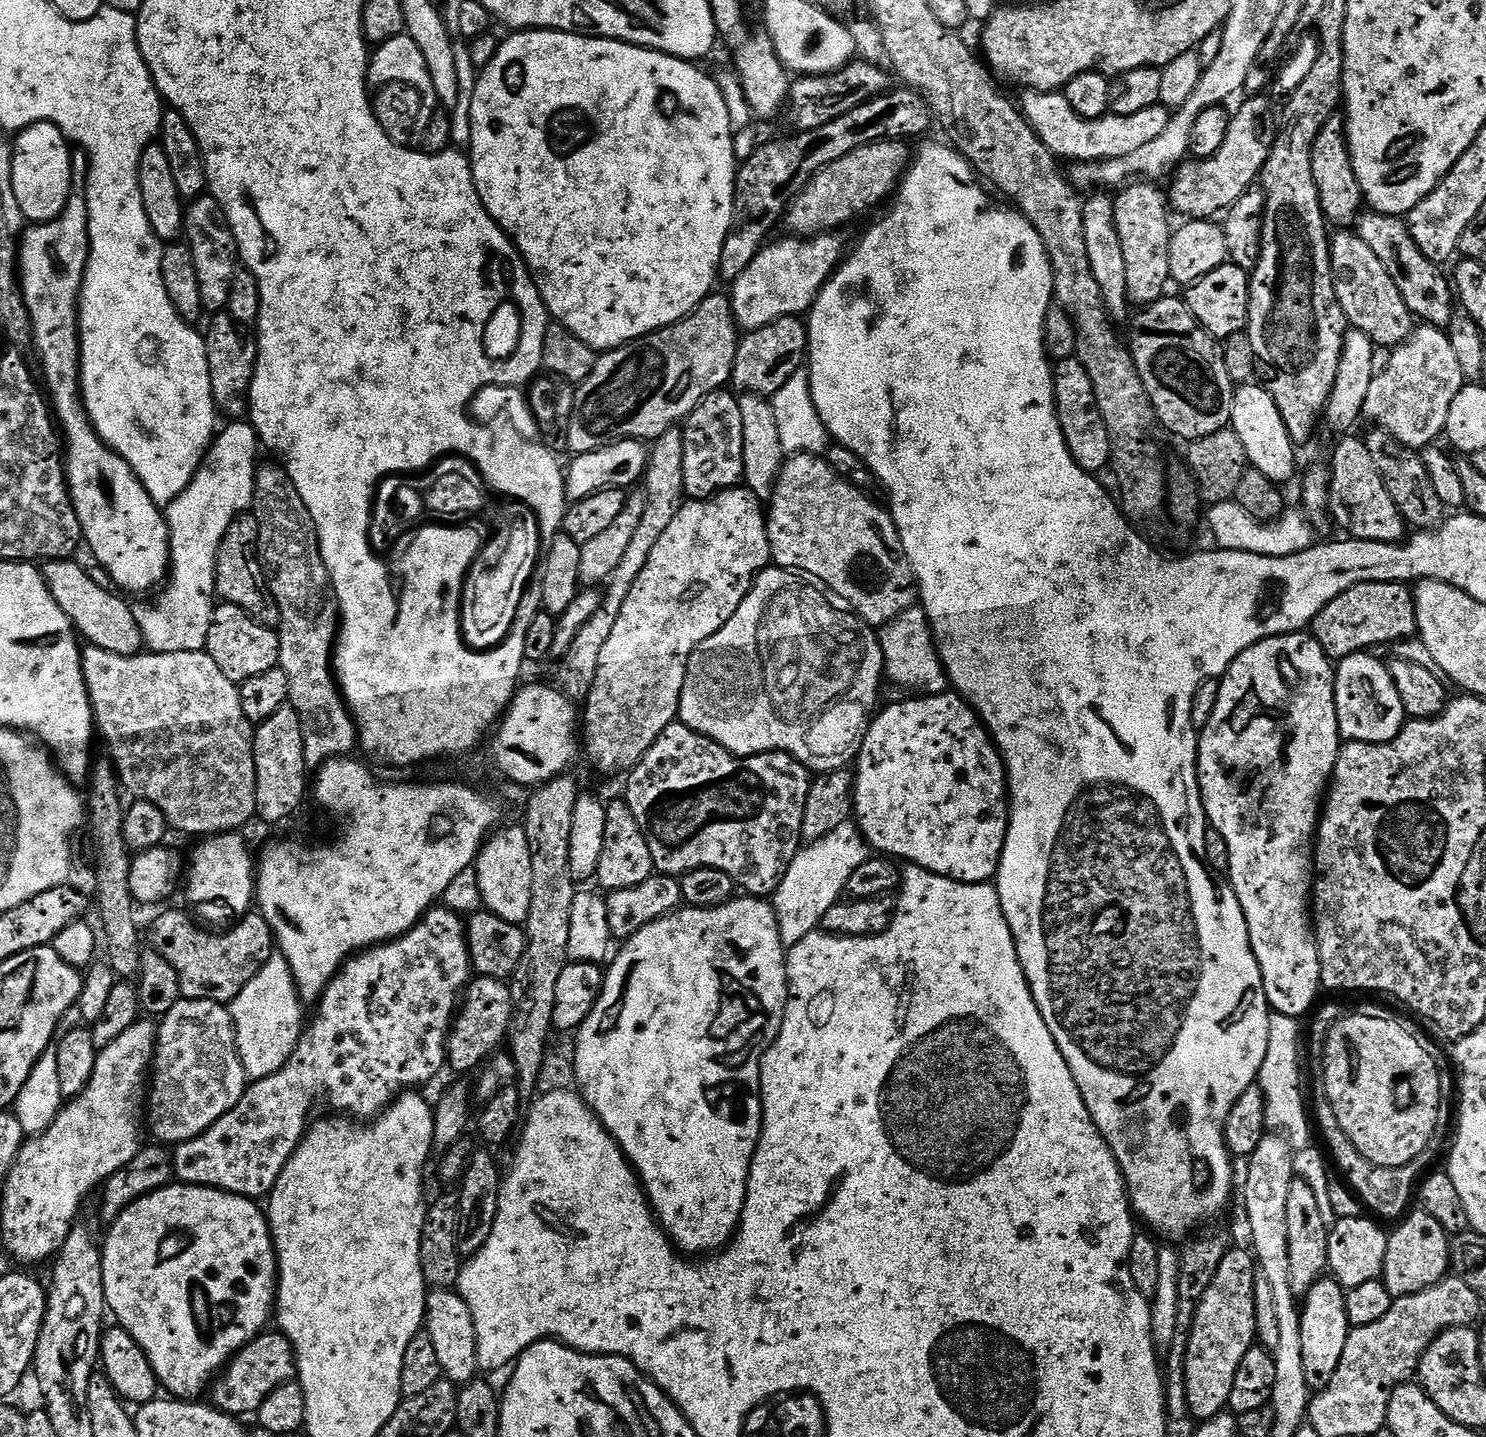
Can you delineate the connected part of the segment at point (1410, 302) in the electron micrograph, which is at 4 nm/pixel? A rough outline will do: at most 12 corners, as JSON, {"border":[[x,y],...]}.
{"border":[[1365,211],[1355,235],[1417,321],[1453,323],[1454,288],[1401,217]]}

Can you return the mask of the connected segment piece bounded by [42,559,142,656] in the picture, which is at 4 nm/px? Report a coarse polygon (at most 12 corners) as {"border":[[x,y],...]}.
{"border":[[75,559],[49,560],[44,581],[91,647],[137,655],[133,605]]}

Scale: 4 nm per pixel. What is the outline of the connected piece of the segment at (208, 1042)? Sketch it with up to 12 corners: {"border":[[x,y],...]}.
{"border":[[181,998],[159,1021],[148,1128],[202,1135],[250,1081],[232,1013]]}

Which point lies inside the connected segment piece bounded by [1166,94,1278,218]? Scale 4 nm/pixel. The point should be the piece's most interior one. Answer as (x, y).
(1200, 188)

